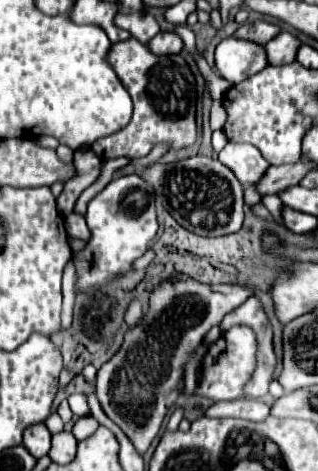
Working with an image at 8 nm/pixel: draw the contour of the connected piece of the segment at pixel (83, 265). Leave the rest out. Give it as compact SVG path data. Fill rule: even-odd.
M138 174L114 178L98 196L88 202L86 224L92 232L86 248L74 254L78 274L76 290L94 290L94 284L110 284L118 274L130 272L132 262L140 258L156 236L156 206L152 186Z

